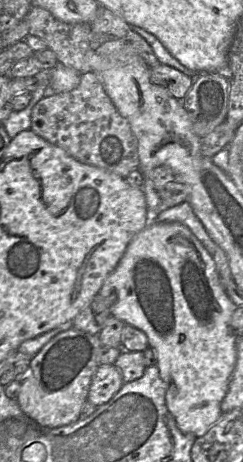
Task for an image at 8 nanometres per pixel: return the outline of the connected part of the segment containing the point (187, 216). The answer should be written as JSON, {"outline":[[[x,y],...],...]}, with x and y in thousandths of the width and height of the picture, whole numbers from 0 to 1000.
{"outline":[[[749,437],[695,450],[658,448],[638,481],[733,481],[765,489],[868,552],[881,550],[893,537],[893,530],[860,513],[840,489],[802,468],[774,437]]]}

